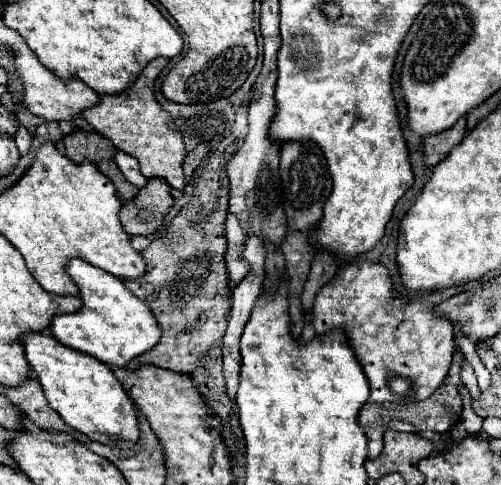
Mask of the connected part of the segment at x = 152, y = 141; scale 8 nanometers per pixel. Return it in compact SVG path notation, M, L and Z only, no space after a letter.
M156 58L152 60L136 84L124 92L124 94L114 94L114 96L100 96L100 104L84 112L84 120L102 136L112 140L112 144L130 156L134 156L140 162L140 172L146 178L164 178L172 188L184 190L186 186L186 176L184 176L184 158L186 158L186 148L184 142L180 140L182 134L178 132L174 120L168 116L168 112L162 110L154 96L154 84L160 72L166 68L168 60L166 58Z

